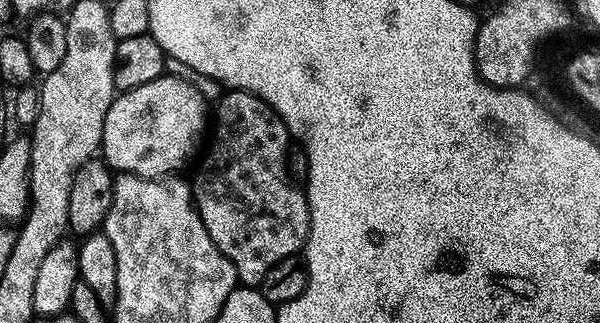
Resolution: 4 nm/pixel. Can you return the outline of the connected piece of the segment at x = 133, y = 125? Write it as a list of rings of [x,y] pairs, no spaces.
[[[162,74],[156,81],[148,81],[148,85],[140,85],[140,89],[132,89],[131,91],[123,91],[115,94],[112,105],[108,109],[108,117],[104,117],[104,133],[102,134],[102,146],[100,148],[101,158],[115,172],[125,173],[127,175],[139,175],[145,179],[161,179],[163,177],[173,176],[190,158],[194,155],[194,150],[198,147],[198,142],[203,142],[204,132],[208,127],[208,103],[202,98],[200,93],[196,93],[196,89],[192,89],[192,85],[188,85],[188,81],[180,81],[174,75]]]

